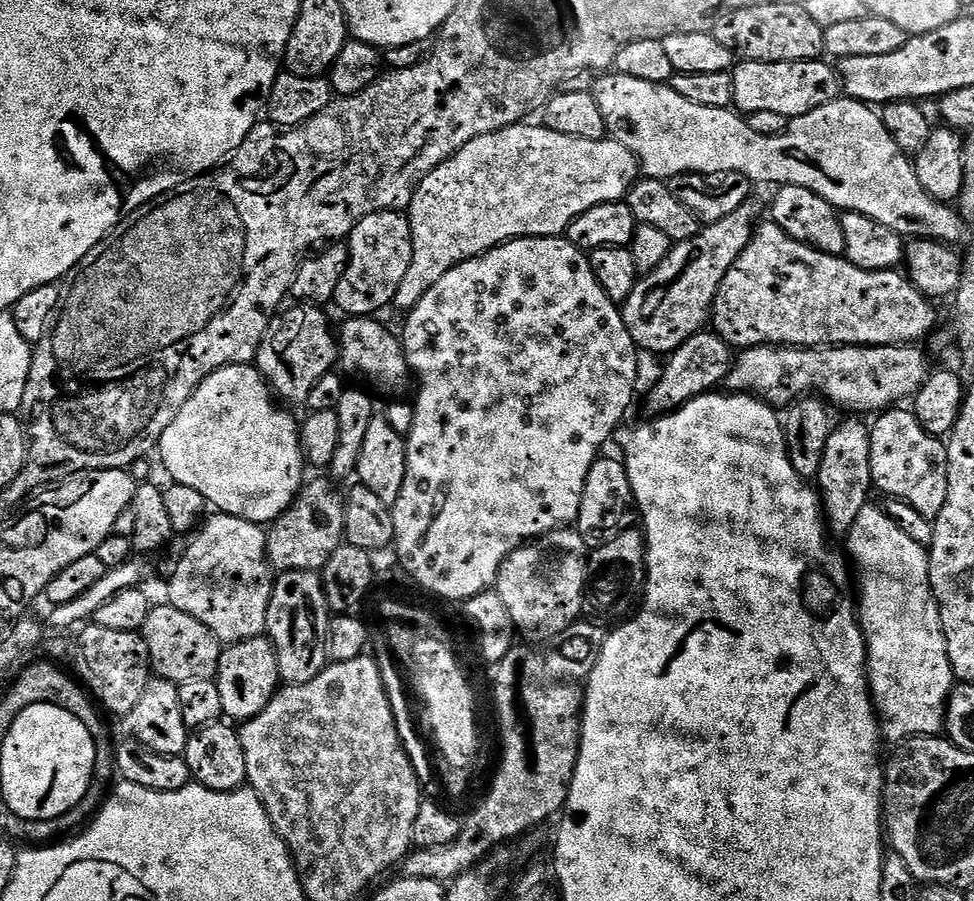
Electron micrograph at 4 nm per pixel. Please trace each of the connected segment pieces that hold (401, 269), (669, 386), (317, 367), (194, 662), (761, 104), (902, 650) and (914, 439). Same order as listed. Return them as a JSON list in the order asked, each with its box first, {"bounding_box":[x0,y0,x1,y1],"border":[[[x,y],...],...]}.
[{"bounding_box":[334,212,414,317],"border":[[[375,212],[362,218],[346,237],[348,265],[340,276],[334,301],[335,307],[345,312],[345,317],[375,317],[376,312],[391,305],[398,294],[398,285],[406,278],[406,269],[414,254],[412,231],[407,215],[399,212]]]},{"bounding_box":[648,330,730,414],"border":[[[701,330],[667,357],[668,365],[660,376],[660,381],[652,388],[648,396],[648,404],[653,408],[653,413],[667,414],[674,412],[691,400],[694,396],[702,396],[705,392],[719,389],[727,381],[730,367],[730,346],[715,331]]]},{"bounding_box":[254,306,336,405],"border":[[[292,306],[284,317],[273,319],[264,341],[256,352],[254,364],[267,381],[268,387],[281,400],[303,405],[314,382],[322,374],[333,371],[336,360],[336,340],[332,328],[316,306]]]},{"bounding_box":[142,602,222,686],"border":[[[167,602],[157,603],[148,611],[148,617],[142,629],[146,650],[150,650],[152,671],[161,680],[169,680],[177,686],[186,682],[215,680],[220,665],[222,642],[213,632],[206,630],[198,618],[190,618]]]},{"bounding_box":[731,58,842,118],"border":[[[824,58],[799,60],[798,62],[774,62],[772,65],[768,65],[766,62],[745,60],[737,63],[731,69],[731,73],[733,82],[732,102],[735,111],[740,114],[757,112],[758,110],[771,110],[774,114],[782,114],[789,118],[801,116],[802,114],[810,114],[810,110],[818,110],[818,106],[826,106],[831,100],[837,99],[842,92],[837,69]]]},{"bounding_box":[846,502,954,742],"border":[[[872,502],[858,510],[858,518],[848,532],[846,543],[855,583],[856,580],[860,583],[858,615],[860,629],[864,631],[864,645],[868,647],[868,691],[883,739],[903,742],[911,740],[913,736],[935,736],[944,728],[946,701],[954,687],[954,677],[950,654],[946,650],[940,607],[930,586],[928,549],[918,546],[914,538],[898,530],[887,511],[883,507],[875,508]]]},{"bounding_box":[870,406,948,522],"border":[[[893,406],[877,415],[876,421],[870,424],[870,474],[873,485],[885,492],[885,497],[906,502],[922,518],[933,522],[942,514],[942,506],[946,506],[946,490],[948,489],[948,446],[941,437],[932,436],[920,425],[915,411],[904,409],[904,406]]]}]

